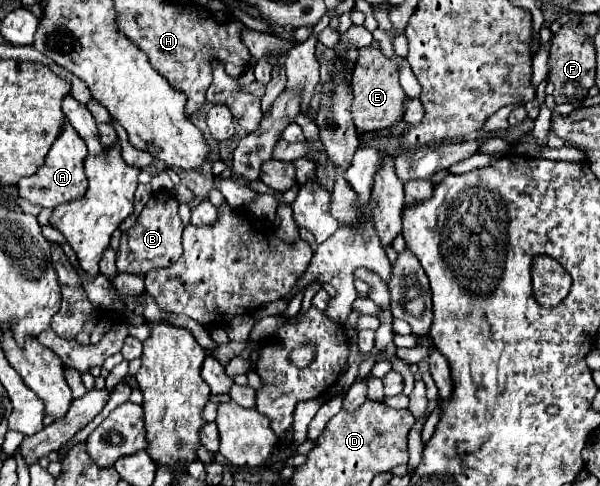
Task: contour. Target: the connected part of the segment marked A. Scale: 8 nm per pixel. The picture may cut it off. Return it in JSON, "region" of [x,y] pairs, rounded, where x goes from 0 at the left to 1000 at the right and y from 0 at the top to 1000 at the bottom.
{"region":[[[108,249],[105,270],[98,274],[92,294],[85,298],[72,344],[65,344],[65,352],[58,360],[38,364],[28,377],[32,401],[38,409],[45,409],[48,418],[82,426],[82,430],[88,430],[88,426],[95,426],[102,418],[112,418],[112,414],[138,405],[142,389],[145,389],[145,364],[138,356],[138,327],[142,323],[145,323],[145,298],[132,282],[132,274],[115,257],[115,249]]]}

